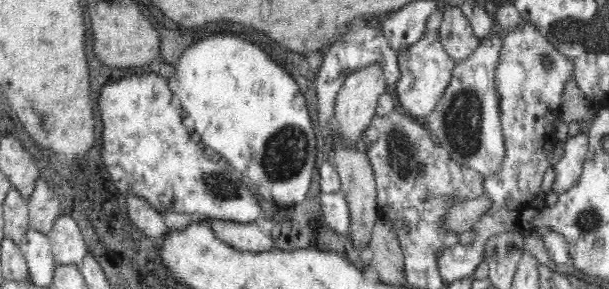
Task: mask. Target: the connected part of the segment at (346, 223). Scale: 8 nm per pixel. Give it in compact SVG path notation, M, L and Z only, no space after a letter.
M343 192L321 193L320 206L327 224L339 234L349 234L351 213Z

